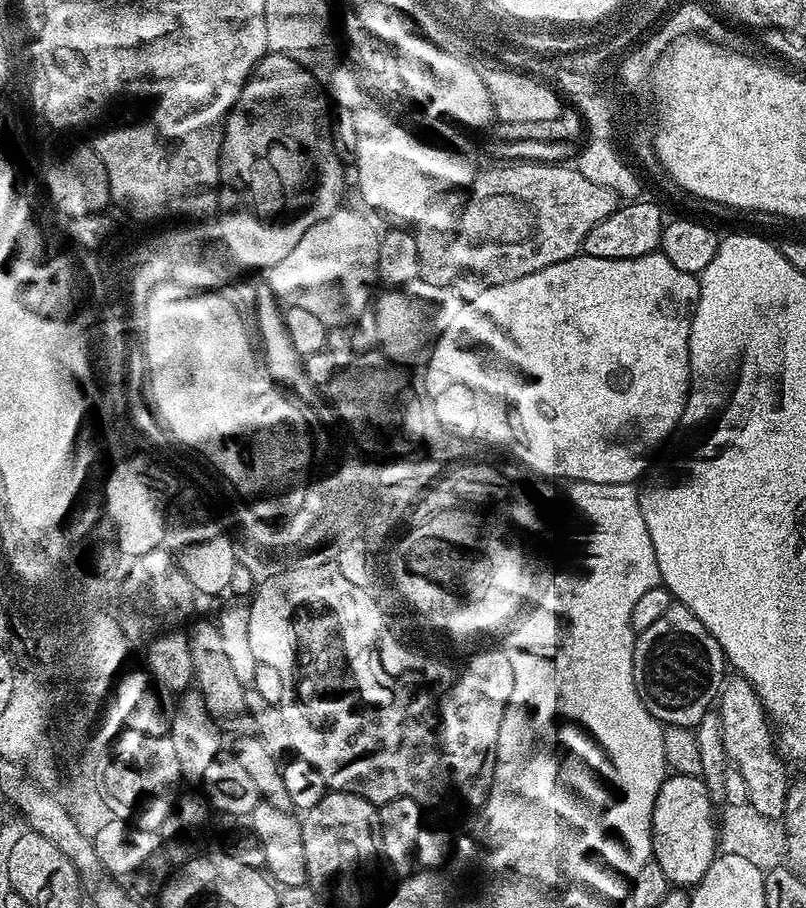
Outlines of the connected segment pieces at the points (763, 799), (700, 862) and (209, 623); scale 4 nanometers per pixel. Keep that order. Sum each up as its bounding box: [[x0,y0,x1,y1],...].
[[718,674,790,818],[652,774,718,889],[186,619,253,734]]

